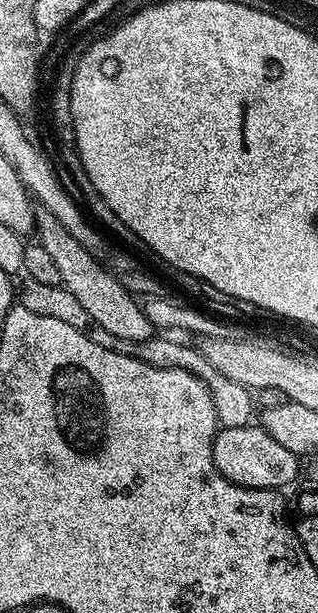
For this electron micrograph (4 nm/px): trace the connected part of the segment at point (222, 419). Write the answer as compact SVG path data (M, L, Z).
M97 328L91 329L89 335L93 342L100 344L100 348L112 348L112 352L120 352L124 356L132 356L136 360L142 360L144 364L152 364L156 368L180 368L181 370L187 370L192 376L200 379L205 384L212 398L219 427L238 428L251 425L253 418L250 417L254 413L256 414L251 391L247 390L245 386L236 384L236 380L228 380L228 376L220 376L220 372L216 372L216 368L212 368L212 364L208 364L208 360L204 360L204 356L199 352L197 345L190 344L190 346L185 346L182 342L173 342L172 339L166 338L170 336L151 336L142 342L120 340L116 336L112 336L108 332Z

